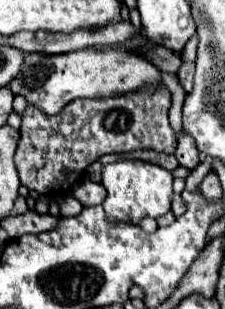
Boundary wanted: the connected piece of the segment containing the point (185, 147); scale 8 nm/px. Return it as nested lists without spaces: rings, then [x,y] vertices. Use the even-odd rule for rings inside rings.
[[[180,131],[176,159],[182,167],[188,167],[188,169],[194,169],[200,163],[198,161],[198,147],[194,145],[194,139],[186,131]]]

